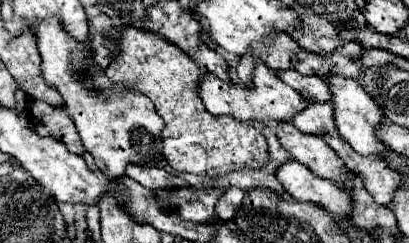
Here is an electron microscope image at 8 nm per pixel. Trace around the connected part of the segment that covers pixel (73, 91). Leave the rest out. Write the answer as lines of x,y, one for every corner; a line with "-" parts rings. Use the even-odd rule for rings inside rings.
48,18
36,24
34,34
36,34
38,50
42,56
42,74
46,82
62,94
66,102
66,112
74,120
84,148
94,156
98,170
104,172
108,180
116,180
124,176
128,164
158,166
164,158
162,156
164,122
156,114
152,100
140,92
116,94
110,86
110,80
94,64
92,58
88,58
88,64
90,64
88,80
92,80
94,84
94,90
90,90
86,80
78,78
78,74
74,74
74,68
70,66
70,54
74,52
74,48
82,48
82,46
78,46
74,38
70,38
66,30
62,30
62,24
58,22
58,18

